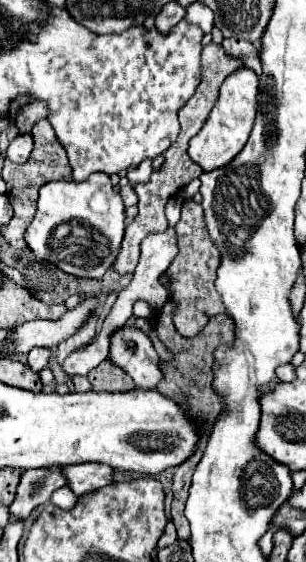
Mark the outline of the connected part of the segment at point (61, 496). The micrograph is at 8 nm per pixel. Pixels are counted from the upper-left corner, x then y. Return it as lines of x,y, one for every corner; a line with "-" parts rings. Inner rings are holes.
62,486
62,488
58,488
58,490
54,492
52,504
56,504
56,506
62,508
62,510
70,510
70,508
76,504
76,494
70,492
68,486

